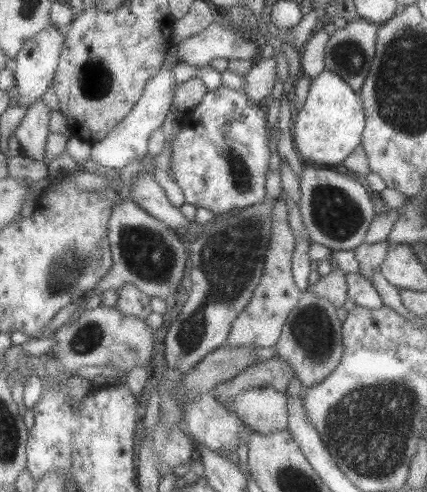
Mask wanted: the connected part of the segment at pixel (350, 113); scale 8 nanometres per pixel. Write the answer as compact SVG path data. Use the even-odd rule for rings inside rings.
M328 70L312 79L310 84L303 107L293 116L294 150L308 164L340 164L361 144L365 127L362 99L338 74Z

